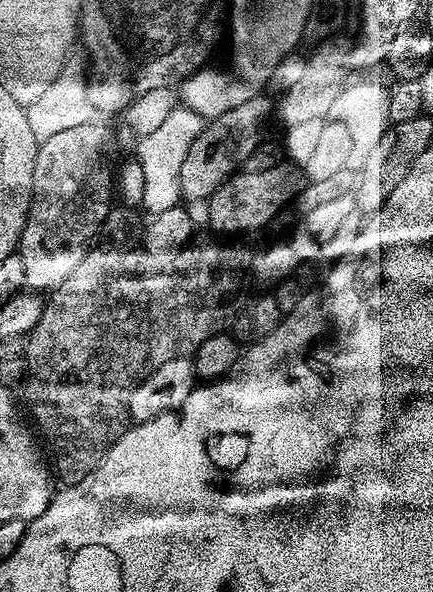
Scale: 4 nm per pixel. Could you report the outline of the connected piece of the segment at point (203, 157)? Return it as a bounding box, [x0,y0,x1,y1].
[180,94,274,202]

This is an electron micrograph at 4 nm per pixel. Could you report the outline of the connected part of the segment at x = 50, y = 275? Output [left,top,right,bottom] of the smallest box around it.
[18,123,118,290]

